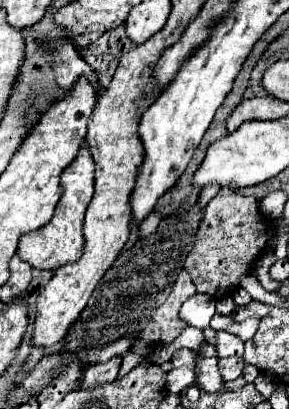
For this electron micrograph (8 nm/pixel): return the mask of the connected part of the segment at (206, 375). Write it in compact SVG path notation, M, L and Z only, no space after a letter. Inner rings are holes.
M199 356L197 358L197 366L195 366L195 382L201 386L201 390L205 392L217 392L223 386L221 374L217 370L217 358L211 356Z

